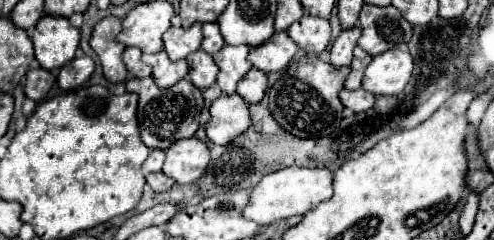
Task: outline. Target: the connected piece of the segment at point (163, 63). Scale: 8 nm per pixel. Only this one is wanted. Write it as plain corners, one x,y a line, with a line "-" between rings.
160,51
154,55
142,55
142,61
154,69
152,77
154,77
156,85
164,87
164,89
188,75
188,63
186,61
176,61
176,63
170,61
166,51

